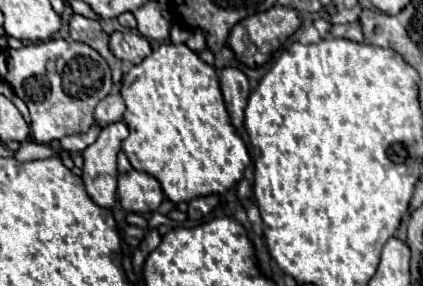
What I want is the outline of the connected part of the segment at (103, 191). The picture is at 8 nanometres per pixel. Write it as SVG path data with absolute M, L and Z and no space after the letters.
M123 121L109 123L101 129L97 141L83 151L83 183L89 197L101 207L111 209L117 203L117 153L121 151L121 143L127 139L127 135L129 129Z

